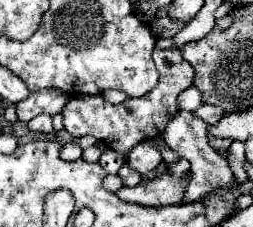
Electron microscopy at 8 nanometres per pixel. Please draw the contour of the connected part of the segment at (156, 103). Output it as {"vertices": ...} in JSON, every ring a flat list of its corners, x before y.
{"vertices":[[156,48,152,58,154,58,154,64,160,72,160,80,158,80,158,86,154,90,150,90,142,98,130,98,122,104,110,104,100,94,98,96,74,96,68,100,68,104,62,110,64,128,74,138,85,135,94,136,124,158,128,156,132,146,136,146,138,142,160,136,164,132,166,124,178,112,178,104,176,104,178,94,184,92,188,86,192,86,194,68,182,58,178,48,170,48,170,50,158,50]]}

